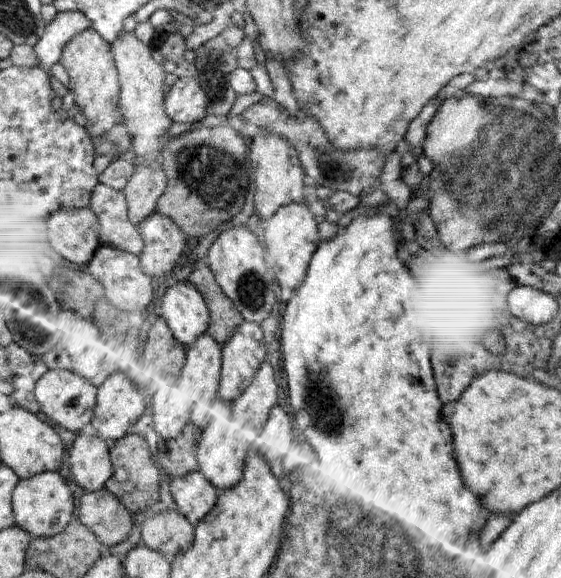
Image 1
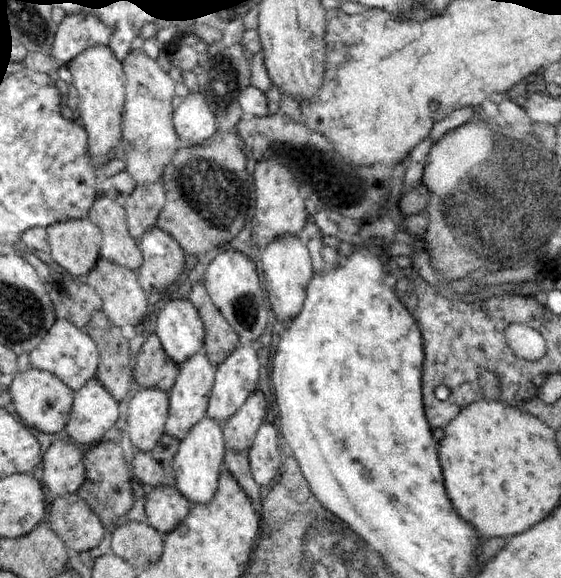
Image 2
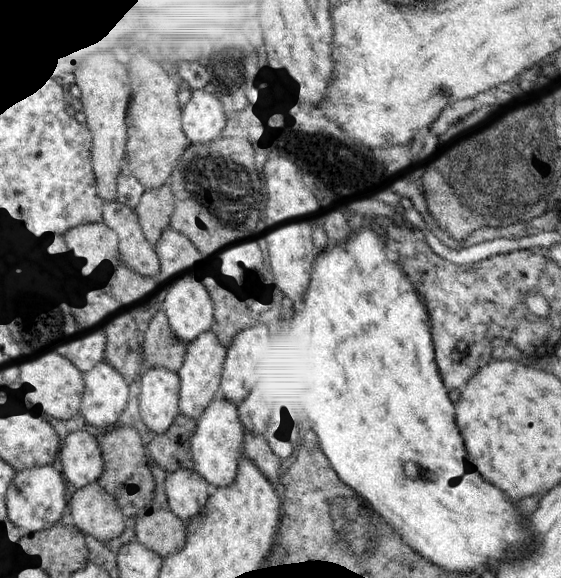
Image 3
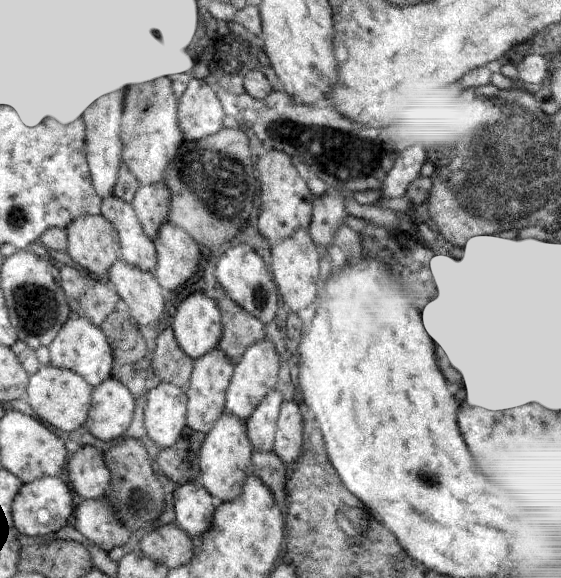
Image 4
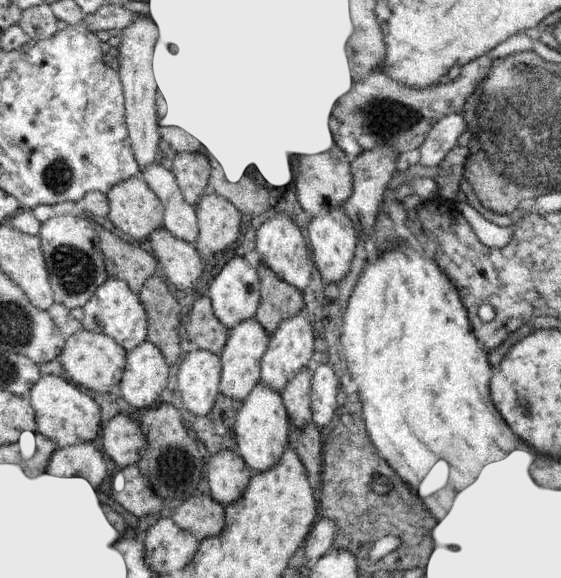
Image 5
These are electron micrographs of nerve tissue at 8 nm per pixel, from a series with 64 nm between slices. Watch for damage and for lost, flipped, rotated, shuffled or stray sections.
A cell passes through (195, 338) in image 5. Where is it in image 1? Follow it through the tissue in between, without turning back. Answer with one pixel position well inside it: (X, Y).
(163, 353)

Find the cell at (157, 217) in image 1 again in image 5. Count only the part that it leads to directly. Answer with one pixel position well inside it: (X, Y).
(219, 224)

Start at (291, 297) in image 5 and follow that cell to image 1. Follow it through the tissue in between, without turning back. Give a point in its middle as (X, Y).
(225, 320)

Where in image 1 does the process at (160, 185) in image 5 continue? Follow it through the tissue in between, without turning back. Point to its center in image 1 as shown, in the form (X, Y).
(116, 230)

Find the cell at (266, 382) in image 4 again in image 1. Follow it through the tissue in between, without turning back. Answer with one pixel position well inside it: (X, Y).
(242, 354)

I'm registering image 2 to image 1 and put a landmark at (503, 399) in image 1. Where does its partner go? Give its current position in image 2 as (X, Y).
(490, 432)

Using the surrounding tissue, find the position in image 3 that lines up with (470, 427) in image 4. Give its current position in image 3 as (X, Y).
(467, 421)

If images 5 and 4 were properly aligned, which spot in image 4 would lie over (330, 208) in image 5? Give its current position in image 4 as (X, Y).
(293, 242)

